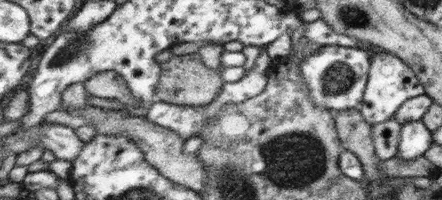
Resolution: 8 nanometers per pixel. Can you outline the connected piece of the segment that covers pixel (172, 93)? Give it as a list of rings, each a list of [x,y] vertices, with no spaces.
[[[198,53],[174,56],[162,64],[157,98],[160,102],[167,102],[182,106],[206,106],[219,94],[223,85],[220,70],[208,69]]]

